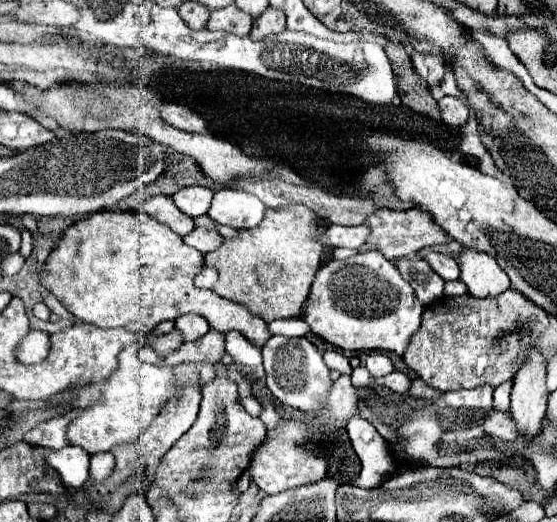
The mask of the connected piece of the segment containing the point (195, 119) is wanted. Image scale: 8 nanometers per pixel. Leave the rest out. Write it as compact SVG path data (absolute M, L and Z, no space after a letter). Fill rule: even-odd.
M171 102L163 104L163 106L161 106L161 118L163 118L167 124L171 124L171 126L175 126L175 128L179 128L179 130L199 132L199 134L209 130L209 124L207 124L197 112L185 108L185 106L179 106L179 104L171 104Z

